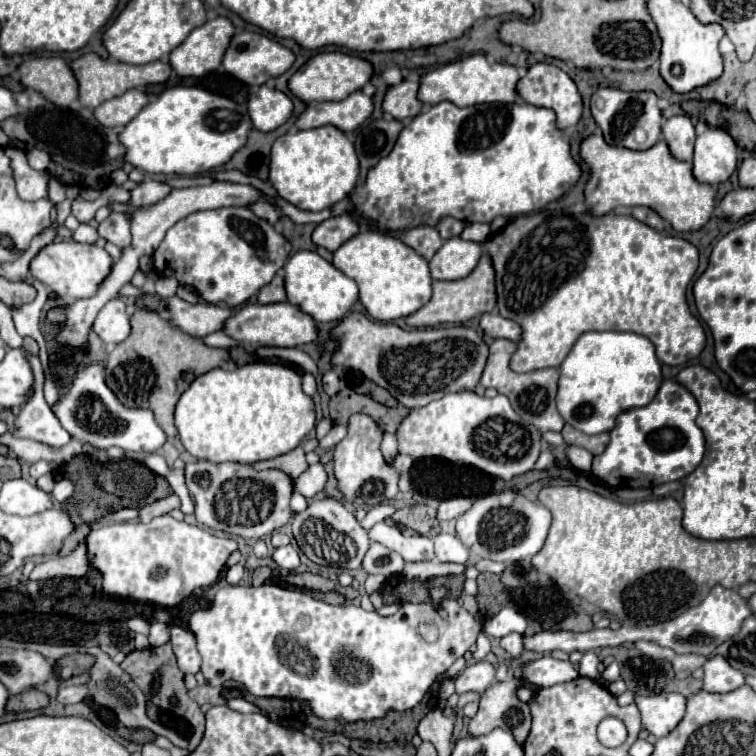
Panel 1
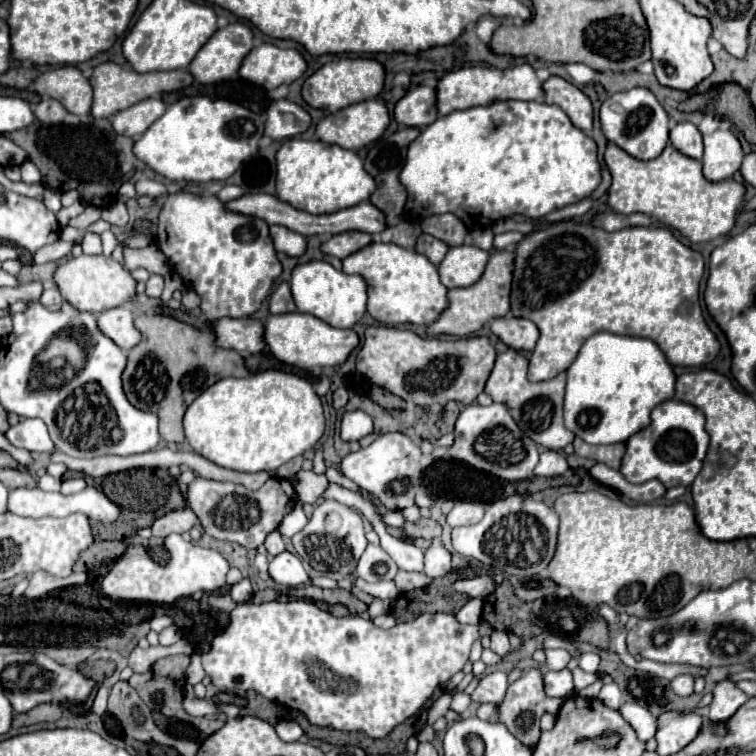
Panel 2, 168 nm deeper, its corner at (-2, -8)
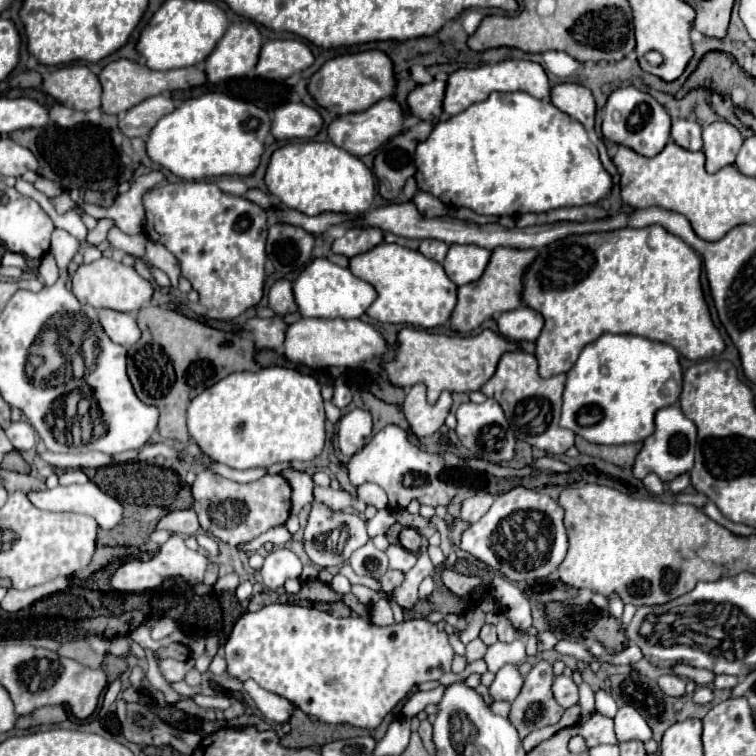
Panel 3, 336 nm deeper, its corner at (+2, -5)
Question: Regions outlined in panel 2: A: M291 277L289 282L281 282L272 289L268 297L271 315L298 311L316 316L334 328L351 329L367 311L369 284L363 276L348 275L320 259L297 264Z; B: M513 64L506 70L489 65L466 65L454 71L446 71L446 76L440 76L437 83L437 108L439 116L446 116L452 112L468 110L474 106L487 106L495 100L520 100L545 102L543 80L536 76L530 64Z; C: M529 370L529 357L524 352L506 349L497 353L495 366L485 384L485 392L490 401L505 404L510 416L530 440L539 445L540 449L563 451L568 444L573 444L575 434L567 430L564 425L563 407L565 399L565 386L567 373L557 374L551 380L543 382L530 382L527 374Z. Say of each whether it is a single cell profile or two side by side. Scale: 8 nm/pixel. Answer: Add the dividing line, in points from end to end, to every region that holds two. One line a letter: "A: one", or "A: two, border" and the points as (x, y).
A: two, border (289, 282), (290, 293), (297, 310)
B: one
C: one

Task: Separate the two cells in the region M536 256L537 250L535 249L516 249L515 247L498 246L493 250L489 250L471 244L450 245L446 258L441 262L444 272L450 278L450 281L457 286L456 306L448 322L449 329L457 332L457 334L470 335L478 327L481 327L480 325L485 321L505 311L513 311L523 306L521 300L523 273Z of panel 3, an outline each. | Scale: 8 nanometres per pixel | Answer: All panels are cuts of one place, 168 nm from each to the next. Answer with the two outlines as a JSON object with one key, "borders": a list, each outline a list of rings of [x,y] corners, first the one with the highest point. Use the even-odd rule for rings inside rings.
{"borders":[[[[455,244],[450,245],[446,258],[441,262],[444,272],[456,286],[467,285],[482,276],[486,265],[490,262],[491,250],[478,247],[471,244]]],[[[498,246],[491,250],[490,262],[482,276],[477,281],[457,286],[456,306],[448,322],[449,329],[457,334],[470,335],[485,321],[523,306],[521,300],[523,273],[536,256],[535,249]]]]}

